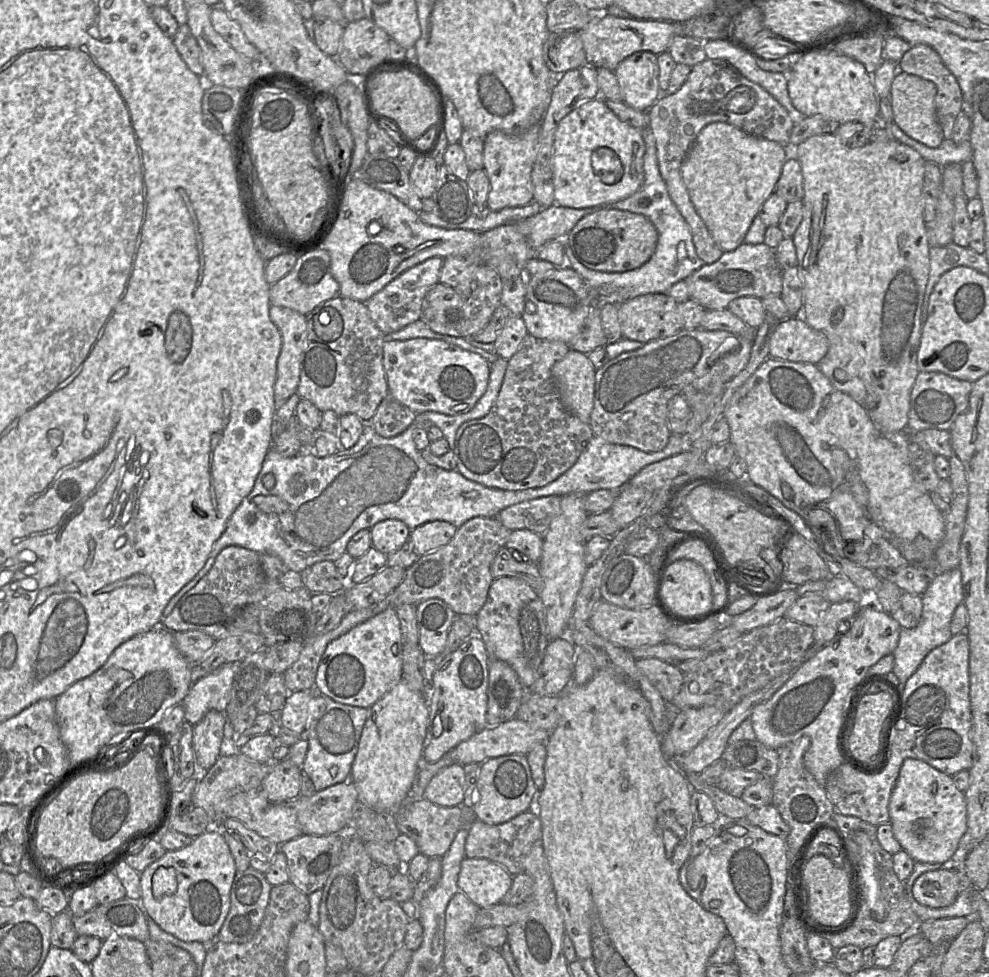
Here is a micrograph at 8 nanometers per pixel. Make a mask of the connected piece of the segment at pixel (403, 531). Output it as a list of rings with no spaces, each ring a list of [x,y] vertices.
[[[387,519],[375,524],[370,533],[372,547],[389,555],[408,541],[411,530],[400,520]]]

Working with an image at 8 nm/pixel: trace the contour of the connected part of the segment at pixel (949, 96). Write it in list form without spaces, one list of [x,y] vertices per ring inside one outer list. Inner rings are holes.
[[[926,44],[910,48],[898,64],[901,71],[933,82],[937,88],[935,109],[944,139],[951,139],[953,127],[963,110],[963,95],[955,76],[938,53]]]

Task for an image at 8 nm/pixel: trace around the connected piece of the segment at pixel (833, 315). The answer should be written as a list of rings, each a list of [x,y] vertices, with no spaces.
[[[834,133],[812,136],[797,147],[790,149],[790,155],[794,155],[800,162],[804,187],[803,220],[792,236],[796,248],[797,267],[804,287],[801,316],[810,327],[822,332],[829,340],[827,354],[816,365],[835,389],[849,395],[864,408],[884,435],[900,437],[907,430],[911,391],[920,372],[917,353],[922,334],[921,307],[930,270],[930,245],[926,222],[923,218],[923,183],[926,161],[916,150],[897,140],[869,142],[859,148],[850,148]]]

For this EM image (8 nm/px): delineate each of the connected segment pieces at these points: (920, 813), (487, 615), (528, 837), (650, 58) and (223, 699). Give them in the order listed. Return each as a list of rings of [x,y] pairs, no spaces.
[[[906,758],[891,793],[889,816],[895,839],[913,860],[944,865],[954,862],[959,842],[967,829],[967,805],[965,793],[958,789],[952,776],[921,759]]]
[[[516,577],[493,579],[486,601],[476,614],[475,633],[483,640],[489,657],[507,662],[517,673],[521,684],[530,689],[539,675],[546,647],[551,640],[546,628],[546,610],[539,594],[525,581]]]
[[[535,809],[523,812],[511,820],[489,825],[480,820],[474,820],[469,826],[465,842],[465,857],[486,858],[503,866],[512,876],[523,873],[524,861],[532,846],[542,837],[542,826]]]
[[[640,51],[628,56],[614,73],[623,102],[638,111],[648,111],[661,96],[658,59],[650,51]]]
[[[225,663],[191,685],[181,703],[186,721],[194,726],[210,710],[225,712],[239,663]]]

